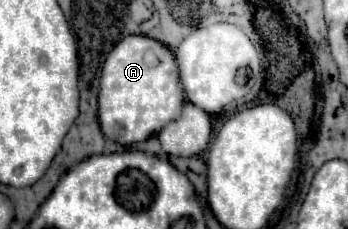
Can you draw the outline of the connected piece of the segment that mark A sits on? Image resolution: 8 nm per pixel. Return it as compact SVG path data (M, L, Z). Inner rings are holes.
M148 36L122 38L102 66L98 120L106 138L120 144L134 144L158 134L162 126L174 122L184 106L184 90L178 78L174 54Z

